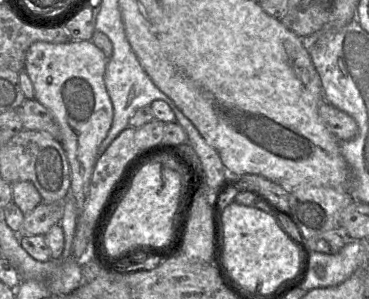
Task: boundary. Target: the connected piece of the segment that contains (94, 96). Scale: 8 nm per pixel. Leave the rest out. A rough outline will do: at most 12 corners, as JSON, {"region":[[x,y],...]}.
{"region":[[91,41],[33,43],[25,71],[70,170],[71,255],[113,121],[108,58]]}

